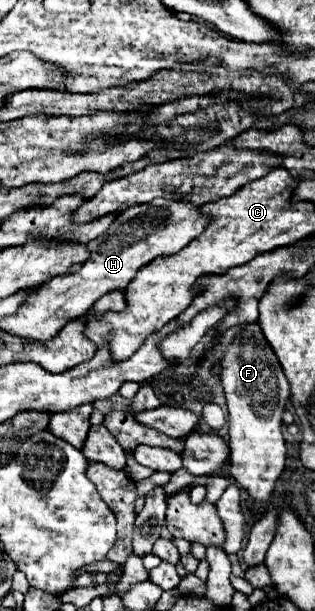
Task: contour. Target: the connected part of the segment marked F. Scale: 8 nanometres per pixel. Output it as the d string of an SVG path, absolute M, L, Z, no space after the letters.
M247 322L233 338L229 350L221 360L221 386L229 408L229 448L231 448L231 476L237 486L247 490L257 502L255 512L265 508L275 480L285 468L285 440L283 440L283 412L291 400L291 386L273 352L259 322Z

